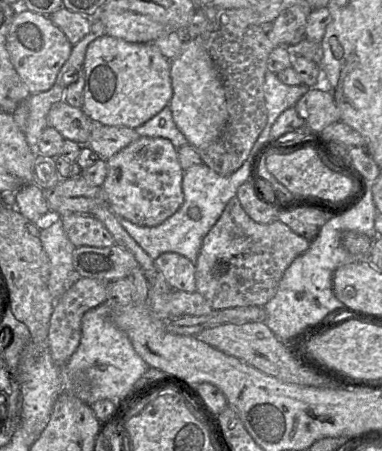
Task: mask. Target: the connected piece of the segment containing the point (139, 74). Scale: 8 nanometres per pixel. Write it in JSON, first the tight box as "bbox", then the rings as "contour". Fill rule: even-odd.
{"bbox":[82,35,173,130],"contour":[[[109,35],[100,36],[87,49],[83,71],[82,109],[94,123],[135,130],[168,106],[173,95],[171,60],[154,43],[132,43]]]}

